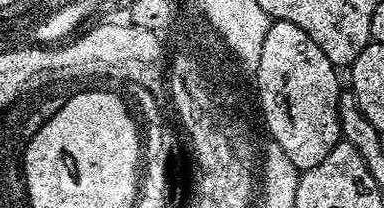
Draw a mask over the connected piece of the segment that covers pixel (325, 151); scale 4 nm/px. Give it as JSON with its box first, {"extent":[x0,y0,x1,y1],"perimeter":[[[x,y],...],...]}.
{"extent":[257,20,341,171],"perimeter":[[[272,20],[258,61],[257,105],[263,108],[263,121],[271,132],[270,140],[289,155],[289,163],[300,171],[317,167],[341,140],[339,89],[327,78],[328,62],[311,61],[311,53],[318,54],[319,48],[301,27],[288,21]]]}

